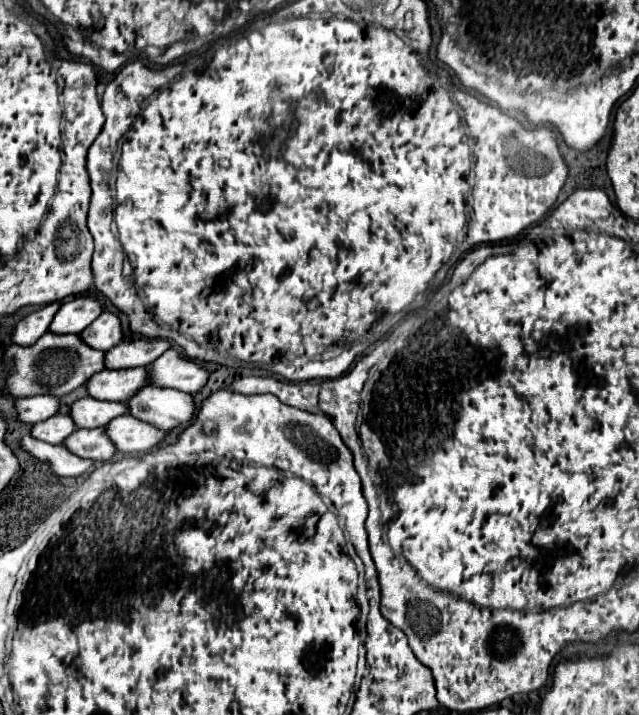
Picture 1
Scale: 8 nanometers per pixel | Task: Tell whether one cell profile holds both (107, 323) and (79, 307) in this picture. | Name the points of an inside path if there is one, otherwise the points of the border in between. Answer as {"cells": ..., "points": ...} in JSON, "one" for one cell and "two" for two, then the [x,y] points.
{"cells":"two","points":[[80,335],[80,332],[94,322],[100,314],[103,314],[103,311]]}

